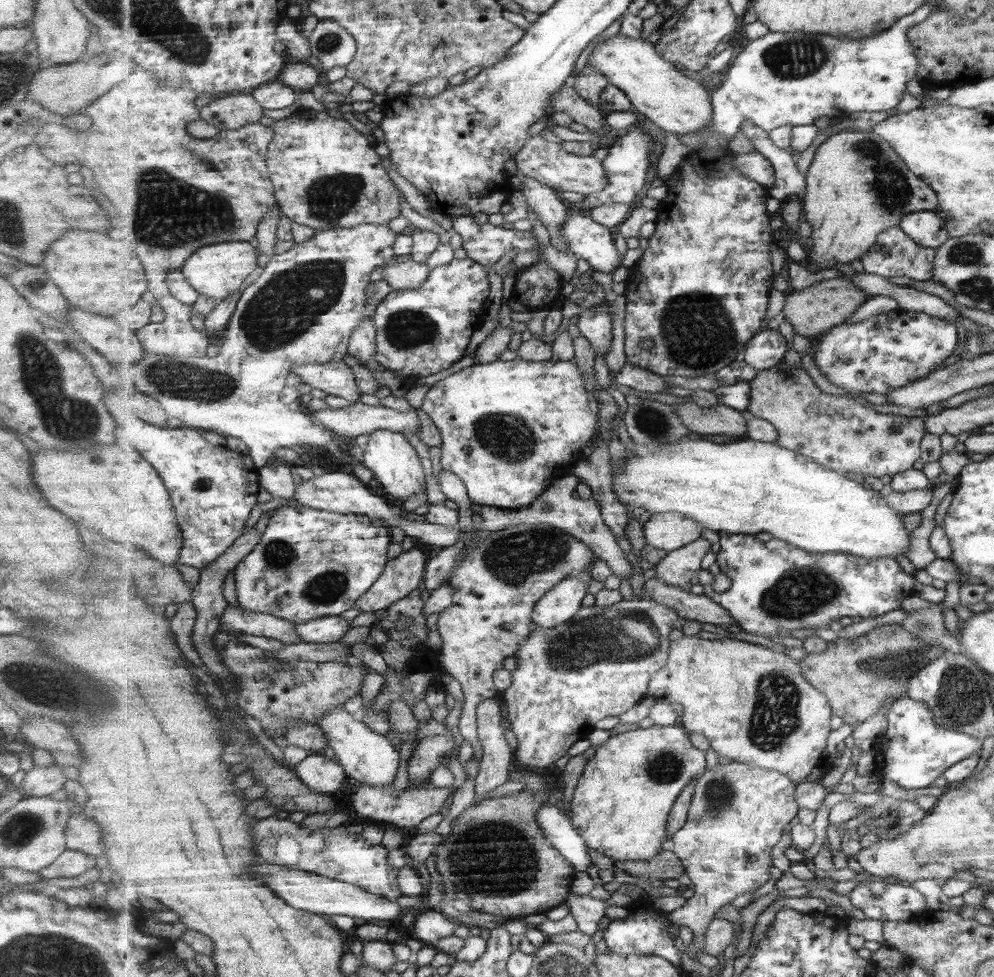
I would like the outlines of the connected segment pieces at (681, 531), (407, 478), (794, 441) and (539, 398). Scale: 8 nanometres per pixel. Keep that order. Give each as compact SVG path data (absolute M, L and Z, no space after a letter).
M679 512L646 517L643 526L646 543L666 552L695 543L701 536L698 522Z
M379 430L369 435L363 447L362 463L375 473L375 479L382 485L387 494L403 502L408 496L417 494L425 488L425 470L421 466L421 455L402 432Z
M784 361L769 370L760 371L750 385L751 402L747 412L774 424L779 431L778 443L783 448L808 456L811 460L845 476L849 472L855 472L861 476L867 474L877 478L892 477L913 468L913 464L921 458L922 440L929 433L924 427L924 417L884 414L866 406L867 401L858 395L846 394L837 397L821 392L821 388L815 385L813 378L803 368L789 366Z
M519 356L509 361L499 359L487 364L472 364L470 367L465 367L437 381L426 393L421 408L433 420L435 427L441 434L440 464L442 468L454 472L464 480L468 488L468 495L473 503L494 506L505 511L517 511L525 506L532 506L556 479L565 474L571 474L575 464L583 460L581 450L598 434L597 414L599 414L599 404L595 396L587 390L585 384L586 380L583 378L575 360L535 362L525 360Z

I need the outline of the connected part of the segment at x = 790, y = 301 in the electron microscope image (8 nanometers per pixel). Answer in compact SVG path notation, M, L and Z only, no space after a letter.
M847 277L819 279L817 284L805 290L793 290L788 295L781 318L791 324L795 333L816 340L826 331L843 325L855 316L855 312L864 302L867 302L867 292L861 290Z

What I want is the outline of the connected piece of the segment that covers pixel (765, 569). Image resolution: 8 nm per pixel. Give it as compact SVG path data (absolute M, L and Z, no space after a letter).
M727 532L719 535L717 563L723 575L731 580L731 587L725 592L715 592L715 576L708 569L701 569L696 578L703 586L703 595L729 610L737 626L745 632L790 636L789 632L796 628L829 628L831 622L841 620L843 616L864 619L899 610L899 604L903 604L905 598L915 595L913 576L893 558L868 560L851 553L811 553L775 537L769 542L761 542L751 535Z

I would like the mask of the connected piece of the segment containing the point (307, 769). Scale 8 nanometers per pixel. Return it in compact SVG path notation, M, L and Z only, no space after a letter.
M322 753L308 756L293 769L313 792L323 795L341 790L348 777L344 766L335 757L329 759Z

